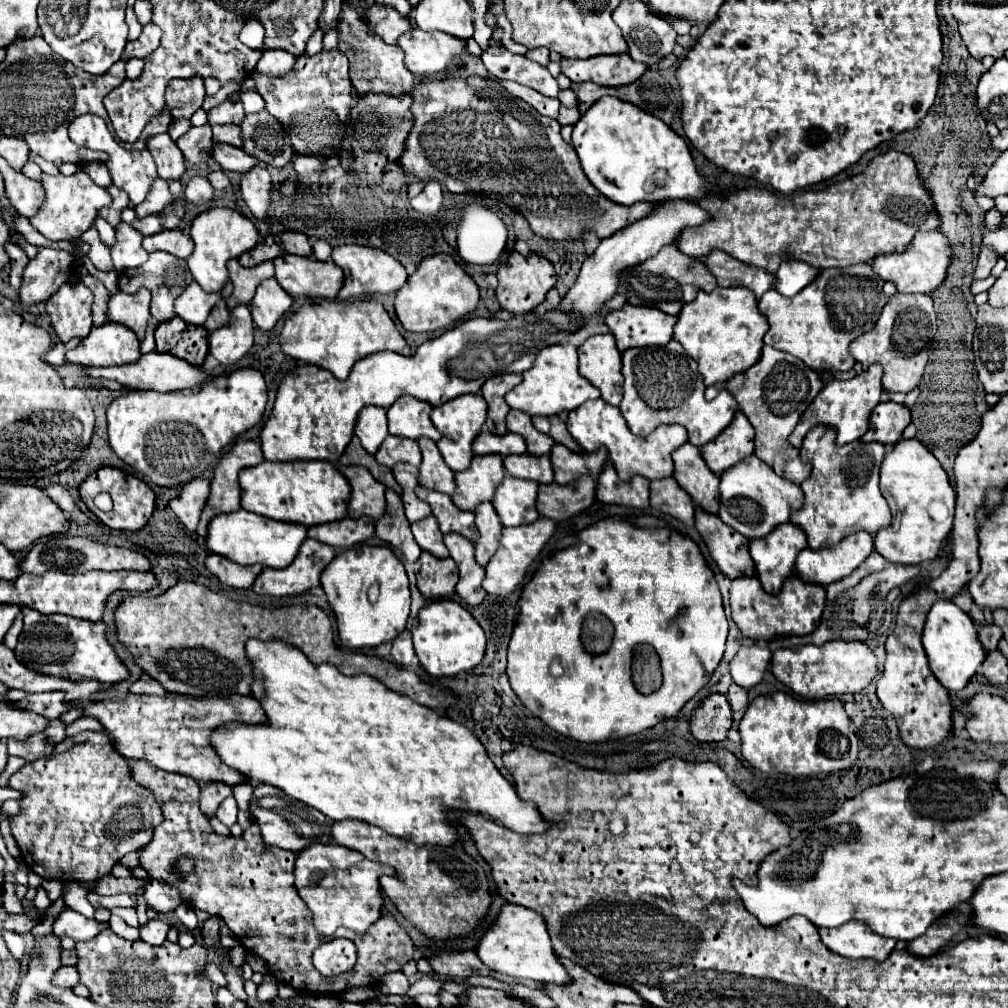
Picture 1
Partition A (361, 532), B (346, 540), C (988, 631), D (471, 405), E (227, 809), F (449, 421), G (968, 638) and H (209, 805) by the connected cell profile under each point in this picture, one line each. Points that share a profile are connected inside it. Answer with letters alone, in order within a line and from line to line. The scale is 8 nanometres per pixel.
A B
C
D F
E
G
H

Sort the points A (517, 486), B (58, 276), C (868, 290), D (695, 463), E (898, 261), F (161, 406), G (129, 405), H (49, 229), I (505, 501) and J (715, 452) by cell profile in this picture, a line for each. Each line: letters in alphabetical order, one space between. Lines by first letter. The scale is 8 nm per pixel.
A I
B
C
D
E
F G
H
J

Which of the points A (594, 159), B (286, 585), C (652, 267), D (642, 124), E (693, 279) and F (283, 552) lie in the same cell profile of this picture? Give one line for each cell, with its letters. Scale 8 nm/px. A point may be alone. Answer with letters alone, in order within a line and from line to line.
A D
B
C E
F

